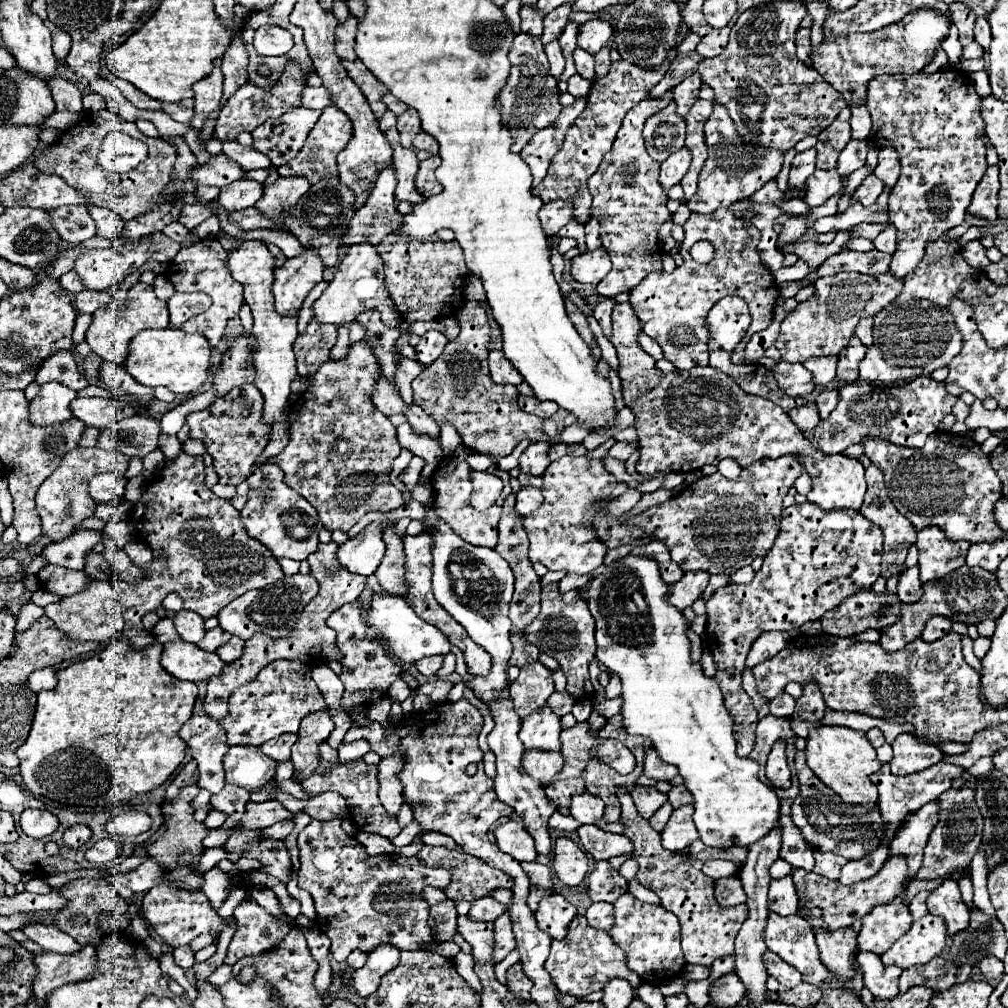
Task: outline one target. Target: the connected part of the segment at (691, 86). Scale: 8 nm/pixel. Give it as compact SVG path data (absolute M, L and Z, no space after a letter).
M695 72L695 74L691 74L689 78L685 78L681 84L677 84L677 86L673 88L677 112L679 112L681 116L685 116L685 114L689 112L689 106L697 100L697 94L699 94L701 84L703 84L703 82L701 82L699 74Z

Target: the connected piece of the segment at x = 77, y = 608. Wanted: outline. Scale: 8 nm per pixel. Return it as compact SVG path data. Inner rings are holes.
M89 580L83 592L63 598L55 604L45 606L45 614L55 622L55 626L75 642L111 642L123 632L123 608L119 604L119 594L115 586L107 580Z

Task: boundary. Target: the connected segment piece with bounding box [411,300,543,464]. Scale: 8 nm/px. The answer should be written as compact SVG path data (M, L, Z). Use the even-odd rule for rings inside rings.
M465 300L455 316L459 320L461 332L455 340L447 342L435 362L411 382L413 404L431 414L439 426L455 426L465 448L479 454L489 454L493 458L493 464L497 464L497 460L511 454L523 438L539 440L543 436L543 420L523 412L517 406L519 392L515 386L501 386L489 378L487 362L483 356L489 354L491 328L481 302Z

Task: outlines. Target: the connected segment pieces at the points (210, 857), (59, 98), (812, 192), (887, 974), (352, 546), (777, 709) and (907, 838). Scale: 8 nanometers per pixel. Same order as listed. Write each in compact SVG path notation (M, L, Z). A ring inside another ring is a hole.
M221 848L207 850L207 852L201 856L201 870L203 870L203 872L211 870L211 868L213 868L219 860L223 860L223 858L227 858L227 852L225 852L225 850L221 850Z
M55 78L47 82L53 98L55 98L56 111L83 112L81 92L75 84L65 78Z
M815 170L809 178L807 178L807 194L803 196L803 200L815 208L821 206L827 198L831 198L833 194L837 194L841 190L841 176L837 170Z
M859 952L857 962L863 970L863 982L877 1000L889 1000L899 994L899 966L885 966L877 954Z
M387 518L371 522L371 524L369 524L367 528L363 528L355 538L349 538L343 546L339 546L337 558L339 558L339 564L341 564L343 568L347 568L347 570L353 572L353 574L361 574L361 576L371 576L371 574L377 570L379 562L383 560L383 530L385 530L385 528L381 528L381 524L383 524L385 520L387 520Z
M787 692L779 694L777 698L771 700L771 714L773 716L781 716L781 718L791 718L793 714L793 708L795 708L795 698L789 696Z
M929 802L907 818L907 824L891 840L889 854L903 854L907 858L907 880L913 880L923 862L923 848L931 834L931 826L937 824L939 804Z

